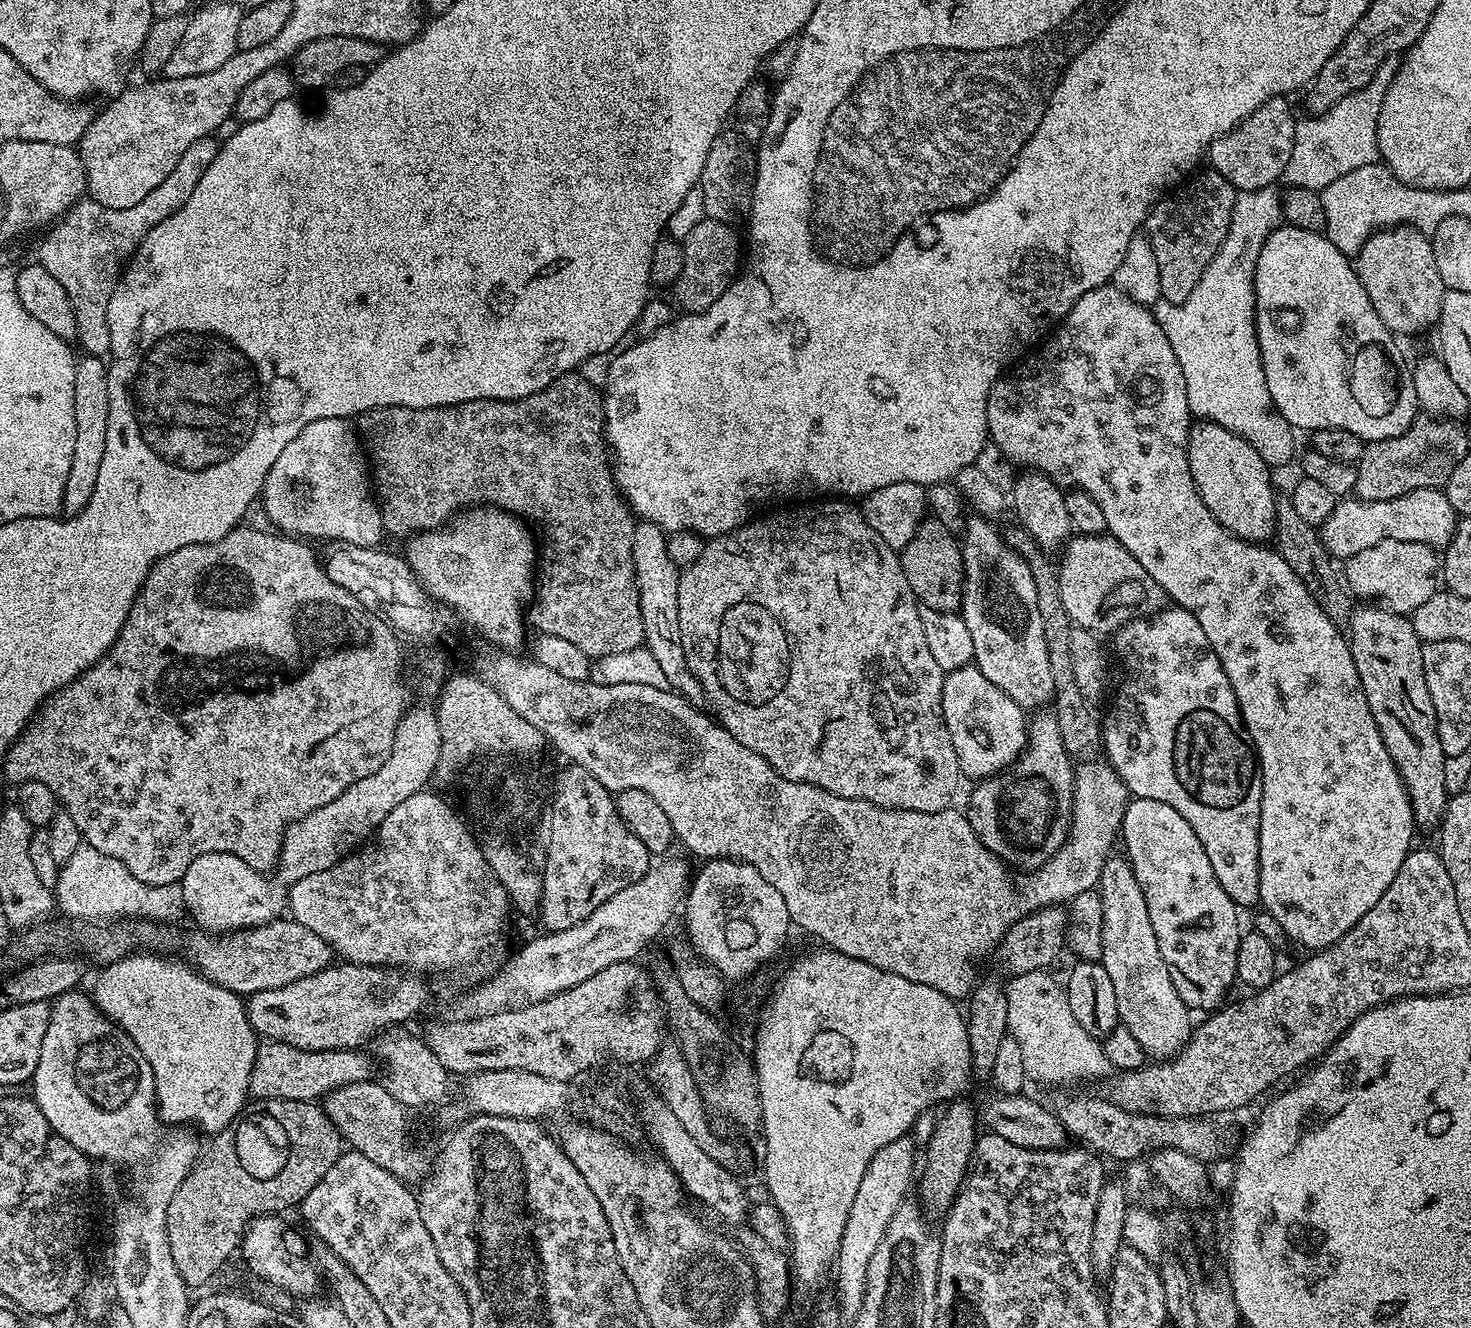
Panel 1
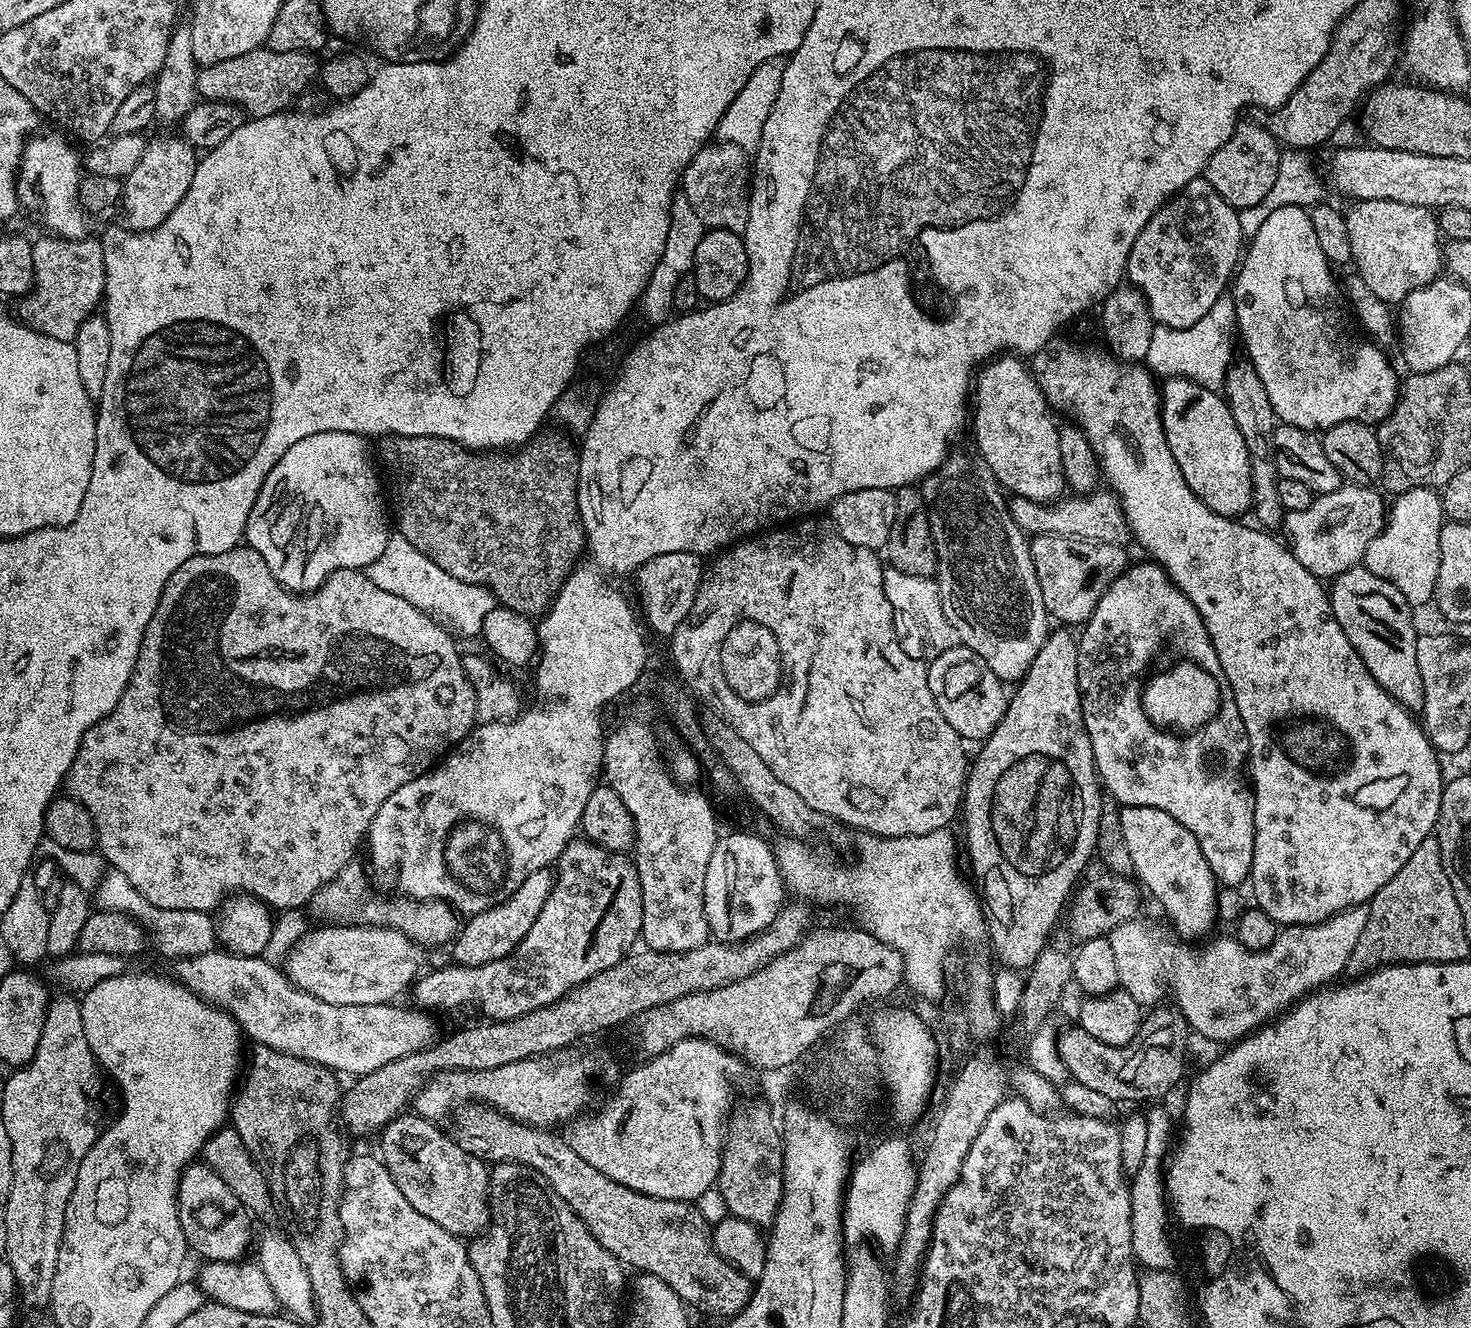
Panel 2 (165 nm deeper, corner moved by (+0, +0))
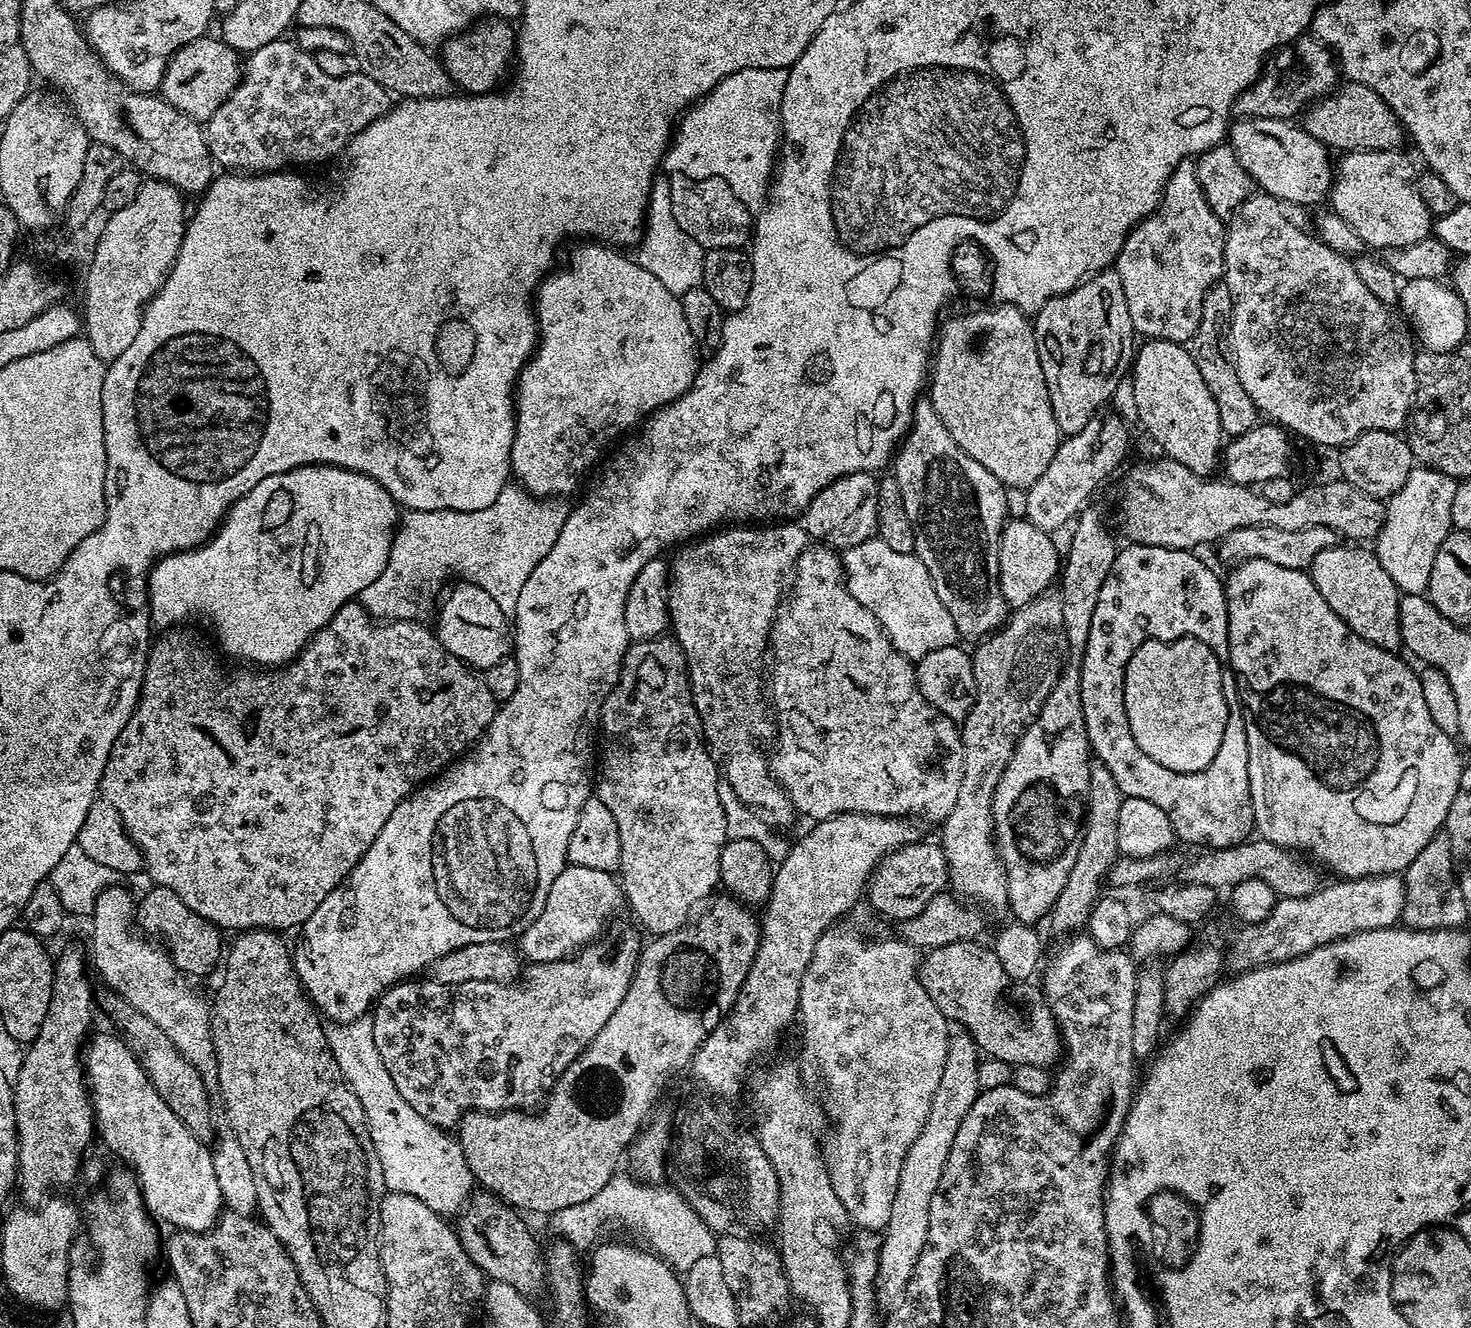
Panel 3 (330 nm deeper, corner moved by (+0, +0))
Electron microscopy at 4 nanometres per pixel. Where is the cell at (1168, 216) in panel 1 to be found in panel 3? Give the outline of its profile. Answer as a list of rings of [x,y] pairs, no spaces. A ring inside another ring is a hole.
[[[1195,159],[1183,160],[1174,166],[1174,174],[1160,195],[1160,204],[1131,232],[1118,254],[1114,269],[1121,279],[1123,293],[1135,331],[1149,340],[1169,340],[1175,344],[1191,341],[1202,318],[1202,298],[1224,275],[1225,221],[1206,202],[1202,186],[1198,186]]]

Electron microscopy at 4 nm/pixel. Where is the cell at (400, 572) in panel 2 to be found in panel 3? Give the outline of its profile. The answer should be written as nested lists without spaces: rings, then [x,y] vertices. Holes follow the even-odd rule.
[[[508,483],[486,510],[414,510],[399,517],[392,534],[390,558],[370,586],[362,590],[358,602],[377,621],[407,620],[420,592],[436,588],[448,572],[461,581],[478,584],[498,602],[504,615],[516,615],[518,594],[530,578],[530,570],[554,550],[558,534],[570,511],[564,498],[535,498],[515,483]]]

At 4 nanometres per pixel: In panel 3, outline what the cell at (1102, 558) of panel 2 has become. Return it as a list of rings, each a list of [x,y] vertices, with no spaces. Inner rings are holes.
[[[1026,518],[1009,519],[1002,530],[998,546],[998,570],[1002,594],[1009,609],[1026,606],[1034,598],[1045,595],[1057,583],[1062,571],[1062,552],[1056,549],[1053,537]]]

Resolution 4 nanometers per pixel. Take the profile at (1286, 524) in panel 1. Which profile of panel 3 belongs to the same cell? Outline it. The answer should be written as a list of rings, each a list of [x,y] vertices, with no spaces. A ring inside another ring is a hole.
[[[1218,282],[1202,298],[1202,318],[1198,322],[1198,330],[1194,330],[1190,341],[1190,351],[1194,358],[1194,366],[1198,366],[1202,374],[1202,382],[1210,389],[1210,395],[1218,406],[1218,422],[1222,422],[1225,437],[1246,434],[1258,422],[1258,409],[1242,387],[1238,379],[1238,370],[1232,361],[1232,344],[1228,341],[1230,318],[1232,317],[1232,295],[1230,290]]]

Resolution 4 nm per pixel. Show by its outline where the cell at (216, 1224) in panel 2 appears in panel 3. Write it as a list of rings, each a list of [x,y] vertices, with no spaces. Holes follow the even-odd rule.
[[[100,1032],[95,1036],[96,1033],[87,1041],[83,1061],[92,1098],[94,1128],[99,1139],[101,1136],[105,1146],[136,1177],[144,1194],[144,1205],[157,1221],[165,1220],[166,1223],[173,1224],[173,1229],[182,1232],[209,1232],[220,1219],[225,1207],[222,1190],[218,1188],[218,1178],[214,1175],[211,1147],[198,1139],[190,1126],[186,1126],[186,1122],[182,1122],[182,1118],[178,1118],[178,1114],[174,1114],[174,1110],[162,1102],[162,1094],[154,1090],[127,1040],[119,1035],[111,1036],[108,1032]]]

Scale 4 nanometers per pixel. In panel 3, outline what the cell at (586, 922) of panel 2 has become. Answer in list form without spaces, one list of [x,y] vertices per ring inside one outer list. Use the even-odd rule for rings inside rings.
[[[632,928],[622,929],[613,938],[612,944],[610,941],[604,940],[605,938],[597,939],[581,948],[567,960],[554,960],[541,964],[529,963],[515,982],[483,980],[482,982],[462,982],[461,984],[439,984],[435,978],[428,978],[428,980],[409,978],[387,988],[375,1001],[370,1015],[374,1026],[374,1046],[378,1046],[378,1054],[382,1054],[382,1062],[386,1062],[386,1070],[390,1070],[390,1078],[394,1078],[394,1086],[398,1086],[398,1094],[402,1094],[402,1098],[406,1098],[406,1102],[410,1102],[410,1106],[414,1106],[414,1110],[418,1110],[418,1114],[422,1114],[422,1118],[430,1121],[435,1128],[445,1130],[455,1129],[464,1114],[473,1110],[511,1112],[535,1109],[551,1093],[561,1074],[570,1066],[570,1062],[577,1060],[583,1054],[584,1047],[598,1034],[598,1030],[602,1030],[602,1026],[606,1026],[610,1014],[614,1014],[614,1010],[618,1010],[622,998],[626,998],[626,990],[630,990],[630,982],[634,978],[634,970],[642,947],[642,940],[636,937],[637,929]]]

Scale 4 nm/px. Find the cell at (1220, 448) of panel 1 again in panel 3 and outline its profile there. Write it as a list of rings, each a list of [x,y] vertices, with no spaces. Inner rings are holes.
[[[1145,339],[1142,343],[1135,349],[1135,359],[1131,363],[1130,377],[1133,380],[1134,395],[1135,395],[1135,405],[1138,406],[1138,424],[1148,431],[1148,436],[1161,448],[1163,455],[1167,459],[1173,460],[1174,462],[1182,462],[1182,466],[1186,466],[1186,470],[1190,470],[1194,474],[1199,476],[1211,477],[1212,472],[1217,471],[1218,465],[1222,460],[1222,445],[1225,443],[1226,437],[1224,431],[1222,430],[1222,422],[1218,422],[1218,406],[1214,403],[1214,398],[1210,395],[1210,389],[1206,386],[1206,382],[1202,382],[1202,374],[1198,370],[1198,366],[1194,366],[1194,358],[1192,357],[1191,351],[1184,344],[1175,344],[1169,340],[1149,340]]]

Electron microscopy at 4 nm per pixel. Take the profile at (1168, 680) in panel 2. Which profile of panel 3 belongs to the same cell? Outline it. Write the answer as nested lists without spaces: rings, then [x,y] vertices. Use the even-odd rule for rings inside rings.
[[[1178,636],[1167,640],[1147,640],[1134,650],[1124,671],[1124,705],[1130,722],[1130,734],[1138,742],[1138,750],[1146,758],[1154,758],[1158,766],[1175,772],[1201,772],[1214,762],[1222,734],[1226,734],[1228,707],[1224,697],[1225,665],[1215,656],[1210,646],[1192,636]]]

